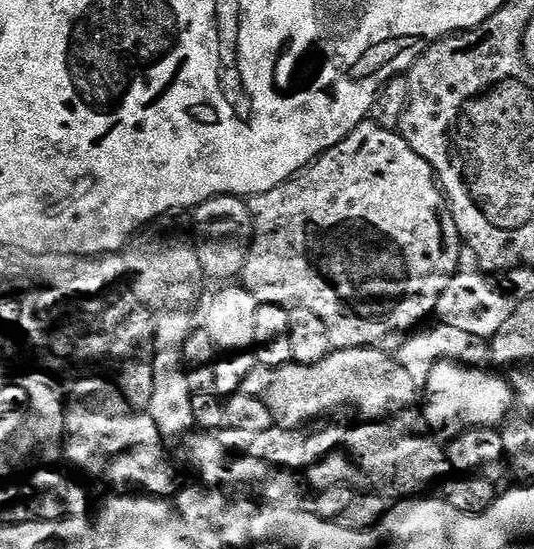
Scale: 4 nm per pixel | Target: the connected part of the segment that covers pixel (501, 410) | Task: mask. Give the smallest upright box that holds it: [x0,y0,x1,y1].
[423,360,515,445]

